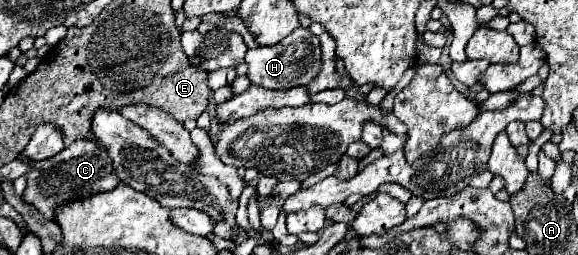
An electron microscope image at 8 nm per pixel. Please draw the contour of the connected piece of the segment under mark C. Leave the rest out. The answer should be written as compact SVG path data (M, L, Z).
M74 141L70 147L62 149L52 159L46 159L42 163L34 163L36 169L28 173L28 187L24 191L24 199L32 203L44 217L54 219L54 207L60 205L66 199L74 197L90 197L102 191L114 189L120 179L114 173L112 159L108 157L106 149L100 149L92 141Z

